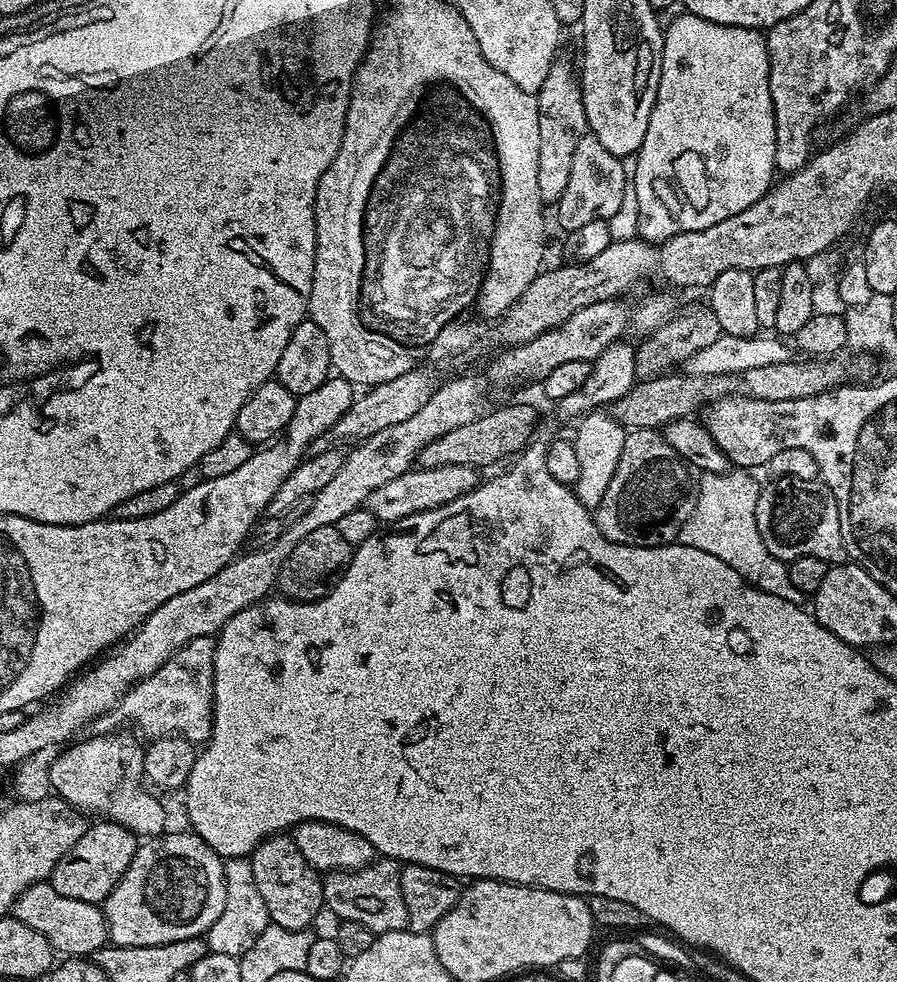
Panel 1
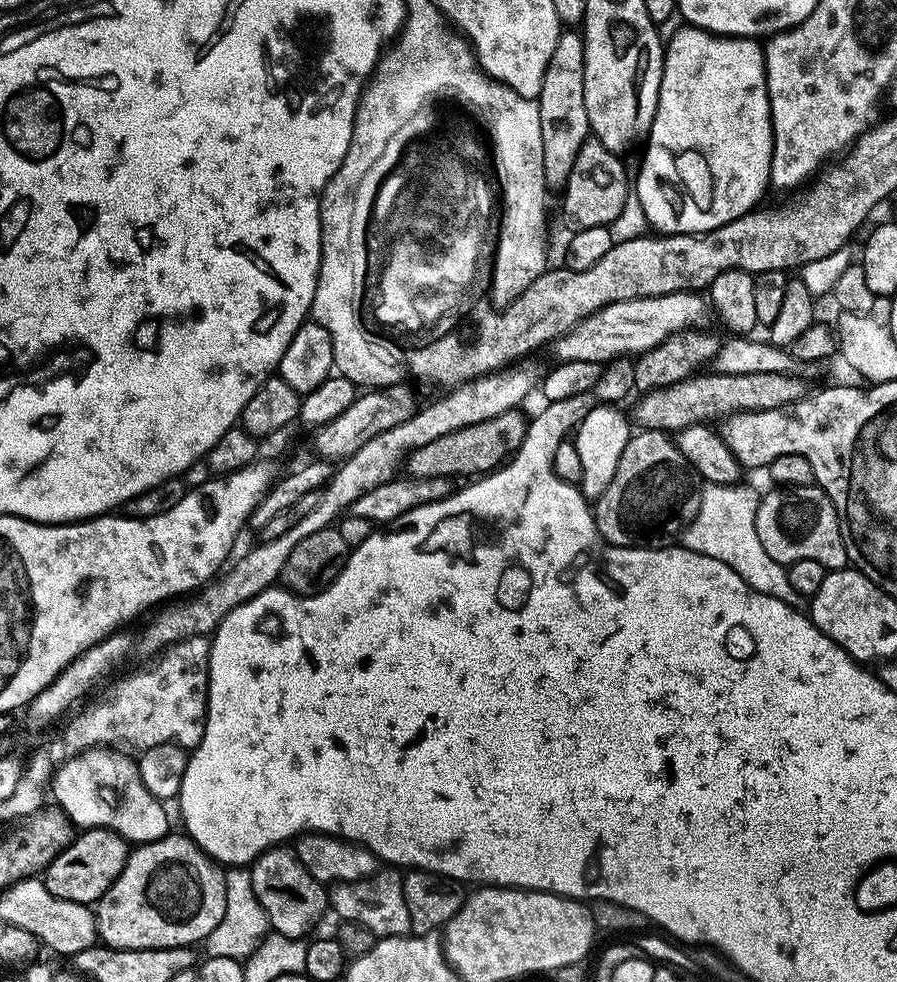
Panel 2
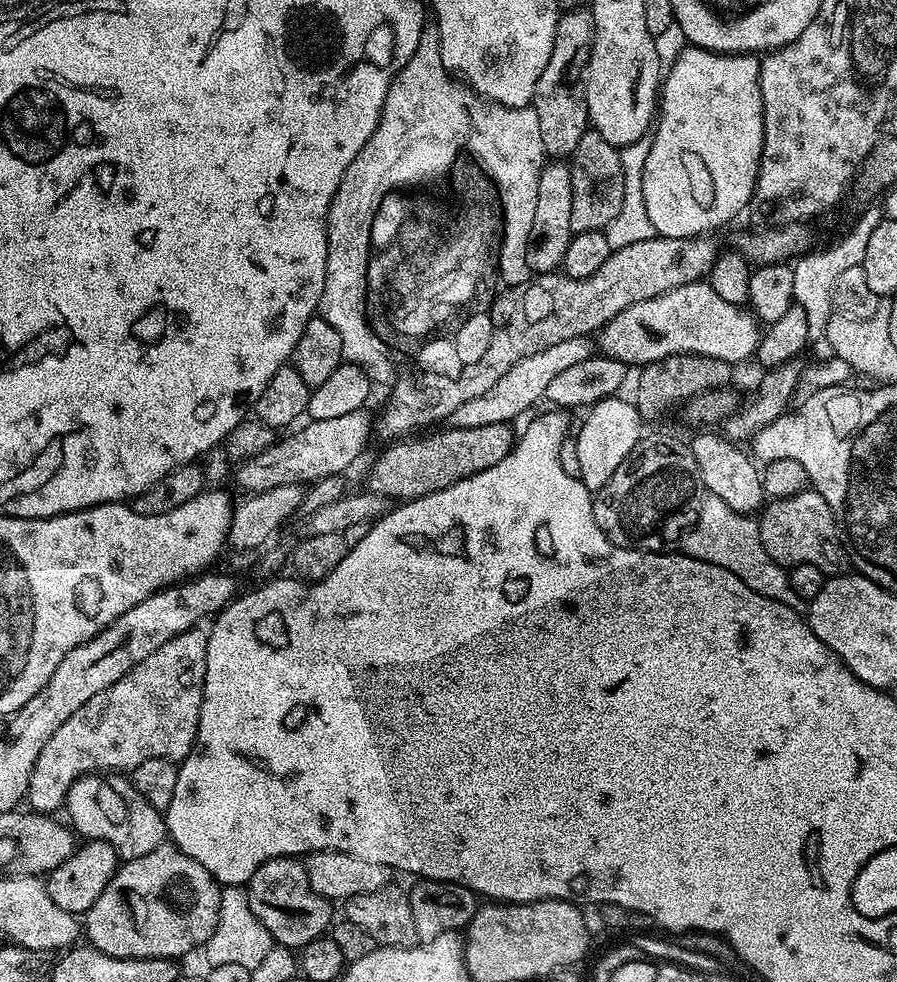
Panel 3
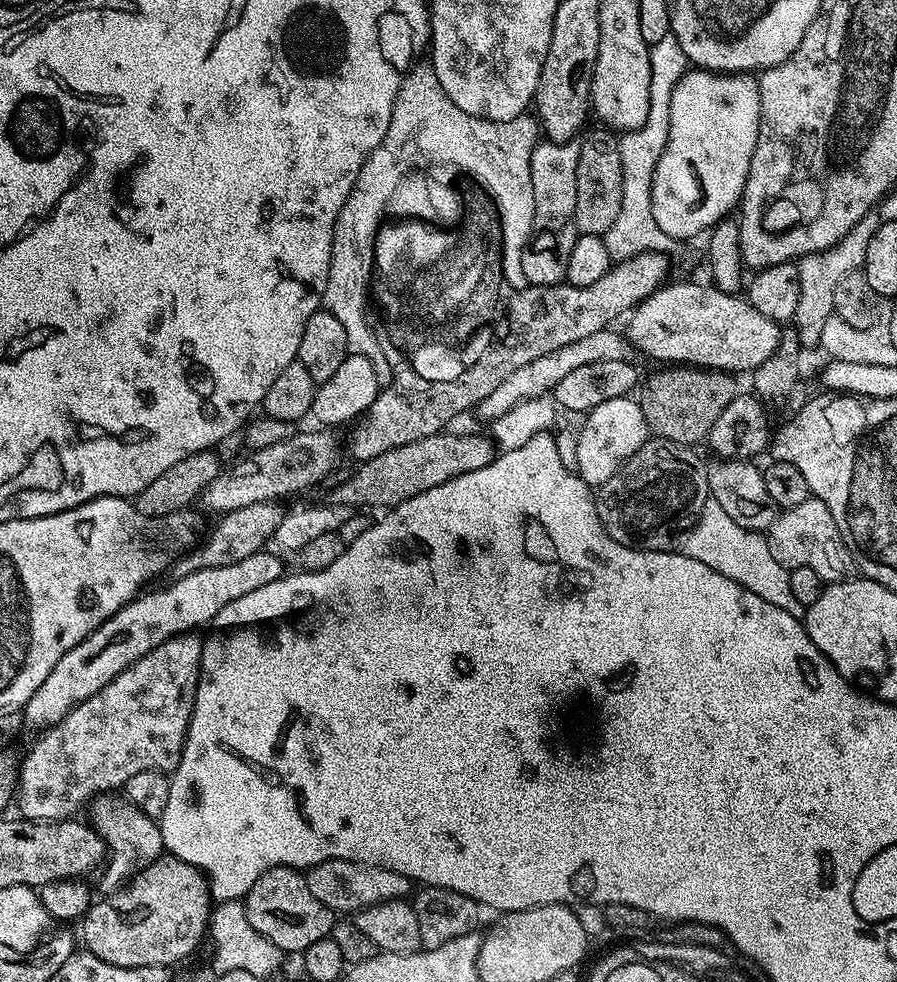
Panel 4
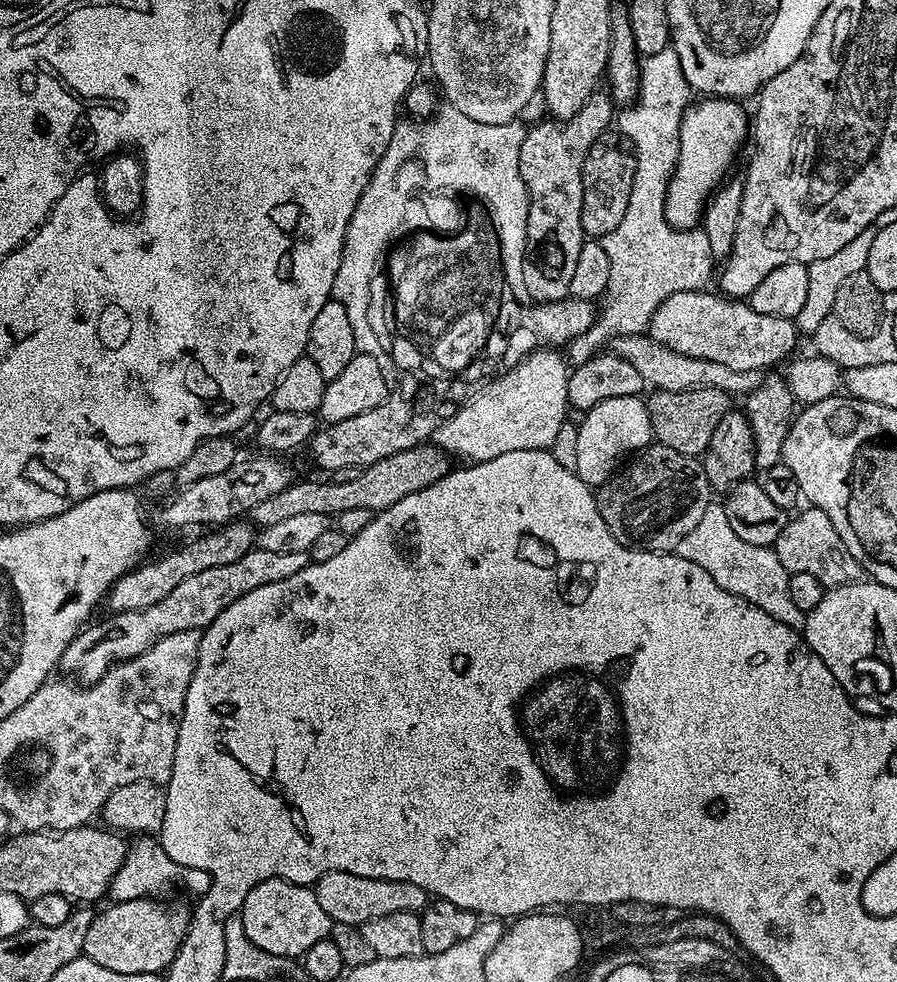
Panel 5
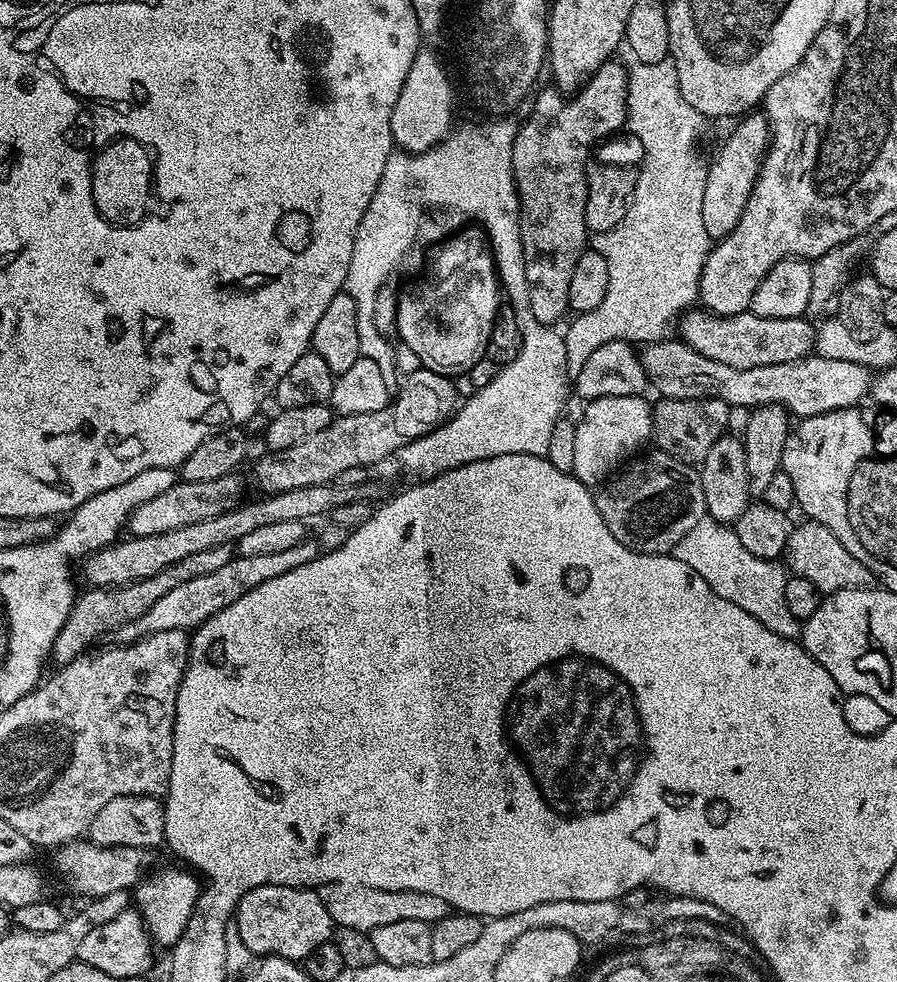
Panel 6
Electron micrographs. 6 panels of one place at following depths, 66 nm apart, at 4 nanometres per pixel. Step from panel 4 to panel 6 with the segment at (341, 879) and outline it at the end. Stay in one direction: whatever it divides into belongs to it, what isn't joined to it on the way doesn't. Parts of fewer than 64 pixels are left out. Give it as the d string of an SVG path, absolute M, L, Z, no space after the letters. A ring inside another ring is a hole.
M333 884L327 892L326 903L333 925L367 933L389 922L426 922L434 925L446 918L450 911L442 898L437 898L435 894L422 894L418 890L374 890L357 884Z

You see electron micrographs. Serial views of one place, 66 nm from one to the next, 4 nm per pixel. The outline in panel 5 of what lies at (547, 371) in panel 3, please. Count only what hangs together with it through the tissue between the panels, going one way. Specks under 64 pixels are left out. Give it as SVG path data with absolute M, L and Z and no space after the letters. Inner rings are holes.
M647 334L615 336L610 341L610 350L618 358L626 358L626 362L630 362L630 366L642 374L645 385L652 390L689 392L691 388L717 388L729 394L747 394L754 391L765 378L765 373L758 370L730 370L730 366L722 366L706 358L678 354L678 350L670 350Z

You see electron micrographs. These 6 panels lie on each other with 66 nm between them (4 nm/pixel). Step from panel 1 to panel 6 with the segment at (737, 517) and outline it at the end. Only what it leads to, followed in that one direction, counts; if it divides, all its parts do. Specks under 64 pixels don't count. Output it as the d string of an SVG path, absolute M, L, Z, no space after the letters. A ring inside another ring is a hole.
M705 518L678 542L674 554L690 570L707 582L719 596L734 602L734 606L742 606L746 614L758 618L774 634L782 634L782 638L796 640L802 632L802 621L790 614L790 606L786 606L786 582L788 576L785 569L775 560L754 558L742 542L738 542L738 534L729 525L714 519Z

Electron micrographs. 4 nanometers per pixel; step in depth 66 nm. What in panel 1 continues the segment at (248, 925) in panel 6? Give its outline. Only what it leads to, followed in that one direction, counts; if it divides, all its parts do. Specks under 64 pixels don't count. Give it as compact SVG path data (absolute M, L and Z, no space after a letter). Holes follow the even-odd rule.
M284 834L269 836L252 851L250 863L254 886L258 886L258 894L262 894L274 923L290 931L307 929L324 908L324 889L321 877L302 858L295 842Z

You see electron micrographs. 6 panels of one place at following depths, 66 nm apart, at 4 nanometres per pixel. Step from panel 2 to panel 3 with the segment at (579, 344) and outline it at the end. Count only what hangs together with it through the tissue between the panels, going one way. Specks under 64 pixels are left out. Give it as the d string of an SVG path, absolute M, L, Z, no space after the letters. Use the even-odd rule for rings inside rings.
M697 282L678 286L658 298L638 302L622 314L618 314L610 323L605 324L598 333L598 348L603 355L620 360L629 366L643 366L658 362L667 356L709 356L711 360L721 360L733 366L739 366L743 360L751 361L756 355L756 347L762 339L762 328L747 307L725 302L707 282Z

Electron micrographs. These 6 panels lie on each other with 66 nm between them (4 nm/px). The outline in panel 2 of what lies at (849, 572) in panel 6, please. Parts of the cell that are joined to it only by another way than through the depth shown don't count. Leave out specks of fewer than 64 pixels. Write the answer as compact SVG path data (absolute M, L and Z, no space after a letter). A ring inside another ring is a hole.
M807 484L797 488L771 489L759 497L756 506L756 529L762 547L774 562L785 566L794 562L809 560L822 562L829 570L849 567L846 546L842 542L840 519L834 510L834 502L830 502L827 494L819 488Z

